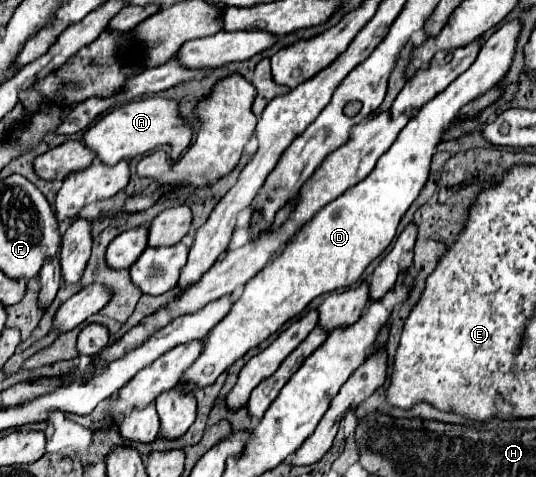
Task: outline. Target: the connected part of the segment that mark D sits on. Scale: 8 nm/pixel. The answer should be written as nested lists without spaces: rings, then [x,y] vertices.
[[[518,20],[506,22],[484,42],[482,48],[480,48],[480,42],[476,40],[464,48],[456,48],[452,54],[438,52],[432,58],[428,70],[420,70],[414,78],[410,78],[404,84],[398,98],[394,100],[390,108],[390,116],[416,112],[426,102],[428,104],[420,112],[416,112],[412,120],[402,128],[396,142],[378,160],[376,168],[362,182],[348,188],[342,196],[326,204],[308,224],[304,224],[296,232],[292,242],[284,246],[284,250],[276,254],[270,260],[270,264],[266,264],[266,268],[260,270],[246,284],[240,300],[212,328],[206,342],[194,340],[192,344],[180,344],[168,350],[150,366],[142,368],[128,384],[124,384],[118,390],[118,400],[106,410],[106,414],[110,416],[110,424],[118,422],[118,416],[124,416],[126,412],[134,408],[142,408],[154,402],[160,392],[174,388],[178,382],[186,384],[190,390],[212,384],[226,368],[230,368],[250,348],[258,346],[270,334],[280,330],[284,322],[298,316],[316,296],[338,290],[338,288],[348,288],[354,282],[358,282],[364,268],[388,248],[388,244],[396,236],[396,228],[402,216],[406,214],[410,204],[416,200],[416,196],[424,188],[428,180],[428,172],[430,172],[430,162],[432,162],[438,142],[442,140],[442,134],[454,122],[454,118],[464,108],[464,104],[488,92],[488,88],[496,86],[502,80],[502,76],[508,72],[514,50],[516,50],[518,32],[520,32]]]

